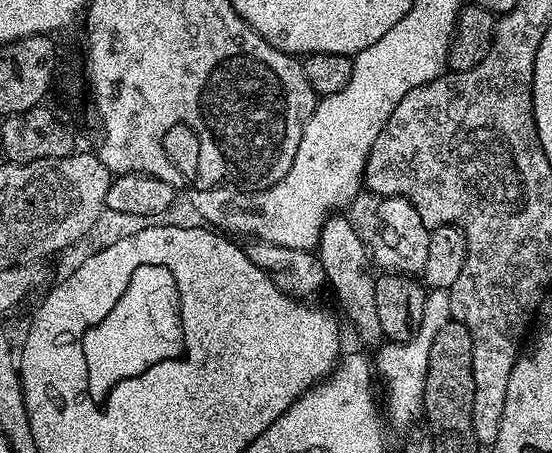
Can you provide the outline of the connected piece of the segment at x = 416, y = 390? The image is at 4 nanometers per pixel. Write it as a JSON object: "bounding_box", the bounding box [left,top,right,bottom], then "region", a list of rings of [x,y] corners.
{"bounding_box":[376,290,452,426],"region":[[[433,290],[427,293],[426,307],[422,324],[415,337],[405,343],[383,343],[376,364],[379,372],[388,382],[388,412],[394,425],[406,426],[412,423],[423,411],[426,372],[429,371],[430,349],[437,336],[439,328],[451,321],[452,305],[450,292],[447,290]]]}

